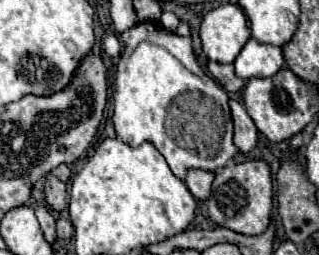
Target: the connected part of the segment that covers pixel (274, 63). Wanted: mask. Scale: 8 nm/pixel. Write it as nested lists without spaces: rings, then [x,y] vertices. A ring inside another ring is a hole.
[[[254,38],[246,42],[242,52],[234,60],[236,74],[244,80],[248,78],[266,78],[274,76],[284,64],[284,54],[280,46],[274,44],[262,44]]]

